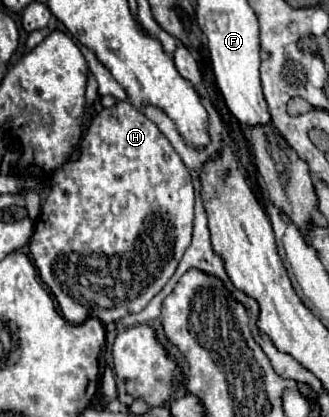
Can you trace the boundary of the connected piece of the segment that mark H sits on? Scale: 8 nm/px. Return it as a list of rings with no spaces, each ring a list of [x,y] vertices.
[[[119,101],[115,107],[103,109],[101,113],[97,113],[91,123],[87,125],[81,143],[79,143],[79,155],[77,159],[67,159],[59,169],[55,169],[55,173],[49,179],[51,183],[51,191],[49,197],[45,199],[41,213],[35,221],[35,233],[29,241],[29,251],[31,257],[35,261],[35,267],[39,271],[41,281],[51,289],[51,293],[55,295],[61,313],[67,321],[71,323],[79,323],[85,321],[87,317],[97,317],[101,323],[113,323],[123,319],[127,313],[139,313],[161,289],[163,285],[173,277],[187,245],[191,243],[191,231],[193,231],[193,205],[195,205],[195,191],[193,191],[193,183],[191,183],[191,175],[187,171],[187,167],[183,165],[181,157],[175,153],[175,149],[171,147],[171,143],[167,141],[167,137],[157,129],[157,125],[153,121],[149,121],[139,109],[135,109],[131,103]]]

